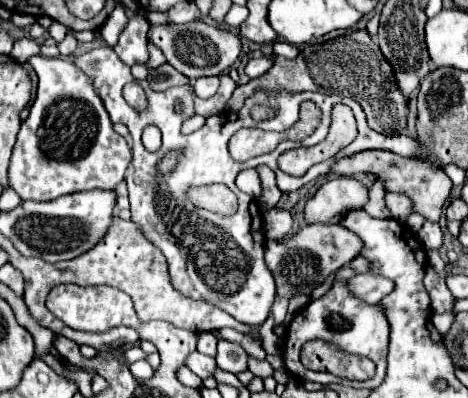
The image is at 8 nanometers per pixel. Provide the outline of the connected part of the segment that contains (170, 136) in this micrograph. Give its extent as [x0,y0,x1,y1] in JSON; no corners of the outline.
[74,46,418,326]

